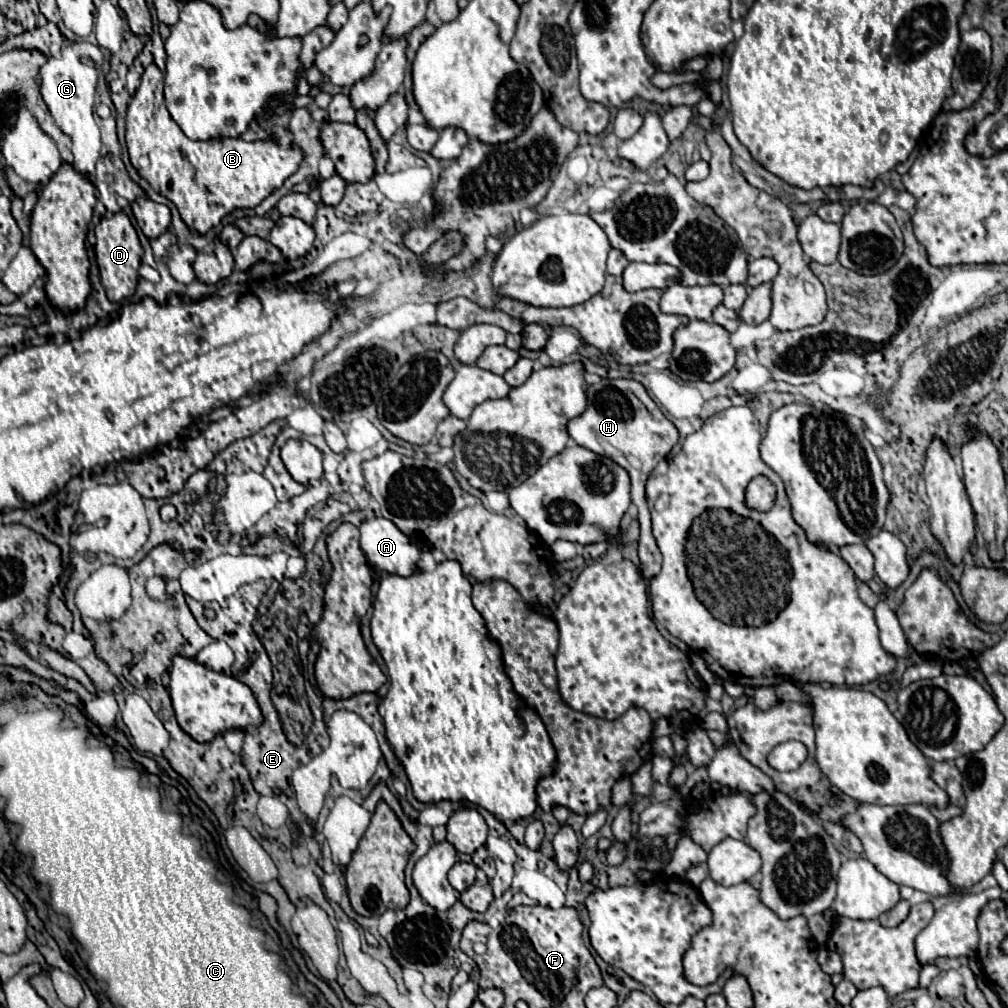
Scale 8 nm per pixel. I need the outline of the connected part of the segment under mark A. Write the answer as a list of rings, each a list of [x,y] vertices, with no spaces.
[[[372,519],[360,525],[360,547],[378,571],[408,577],[420,563],[420,549],[388,519]]]

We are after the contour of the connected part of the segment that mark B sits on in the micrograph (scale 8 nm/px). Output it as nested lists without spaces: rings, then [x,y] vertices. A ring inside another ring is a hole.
[[[148,65],[142,75],[140,87],[136,89],[136,93],[128,105],[126,147],[128,147],[130,161],[136,167],[136,171],[140,173],[140,177],[144,177],[160,195],[164,195],[166,199],[170,199],[176,205],[182,221],[196,235],[204,235],[206,231],[210,231],[214,225],[218,225],[222,221],[222,217],[226,217],[234,209],[254,209],[274,189],[282,187],[282,181],[286,181],[292,173],[296,173],[296,169],[304,157],[302,151],[292,145],[280,147],[280,143],[274,139],[256,141],[256,143],[248,143],[240,137],[216,137],[216,139],[208,139],[208,141],[188,139],[182,133],[182,129],[174,123],[174,119],[170,117],[170,113],[164,105],[162,87],[164,87],[162,71],[156,65]]]

